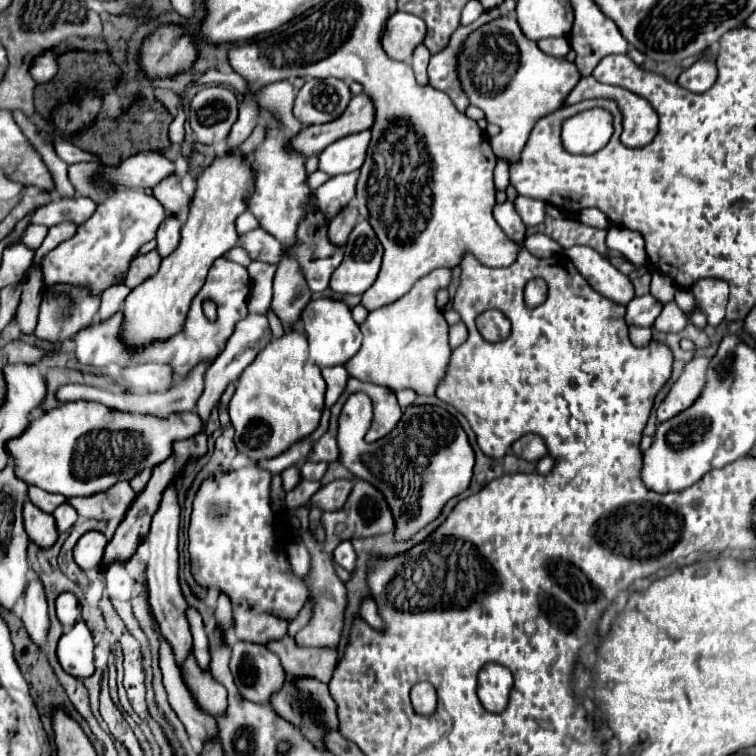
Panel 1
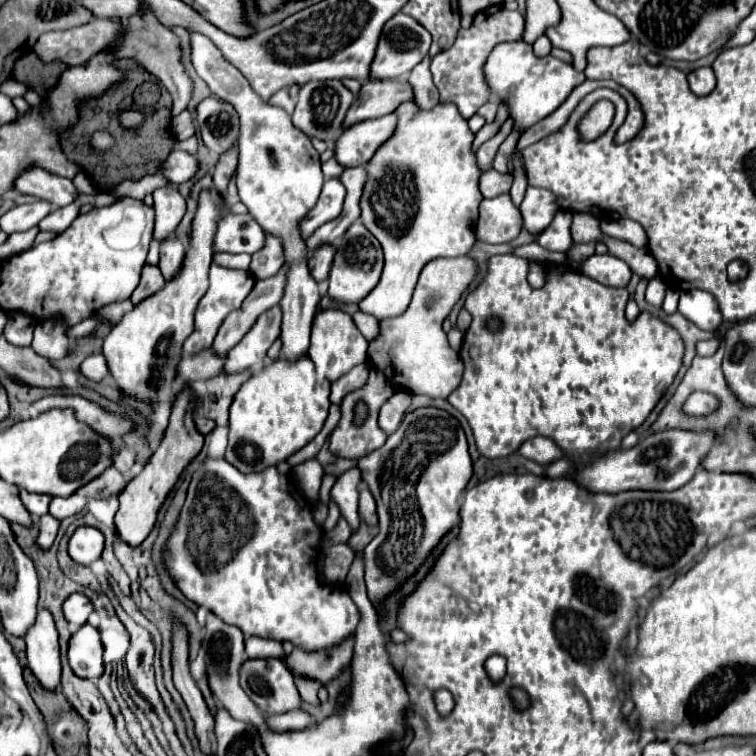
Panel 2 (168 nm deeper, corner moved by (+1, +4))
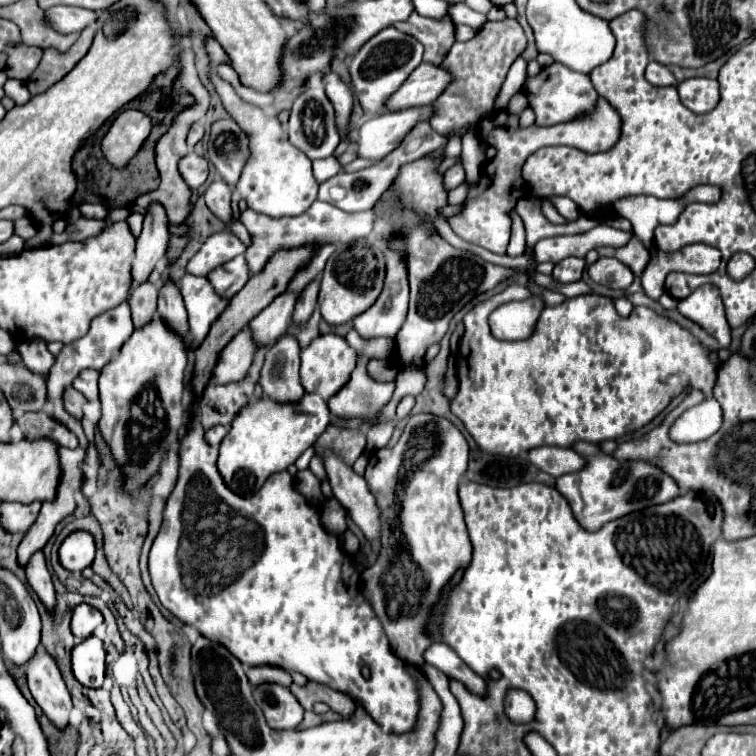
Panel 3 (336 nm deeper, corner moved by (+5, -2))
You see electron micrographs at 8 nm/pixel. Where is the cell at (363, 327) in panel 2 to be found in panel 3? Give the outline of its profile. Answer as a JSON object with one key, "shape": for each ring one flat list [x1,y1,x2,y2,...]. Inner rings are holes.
{"shape":[[350,330,346,334,346,340,356,352,362,352,366,358,386,358,394,350,394,340,390,340,390,338,364,340,356,334,356,330]]}

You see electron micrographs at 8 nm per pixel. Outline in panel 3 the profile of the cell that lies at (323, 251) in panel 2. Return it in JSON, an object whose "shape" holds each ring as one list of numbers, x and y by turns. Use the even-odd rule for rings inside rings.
{"shape":[[312,282,300,292,300,300,298,300,296,310,294,310,294,324,306,324,308,322,308,318,314,312,316,300,318,300,318,284]]}

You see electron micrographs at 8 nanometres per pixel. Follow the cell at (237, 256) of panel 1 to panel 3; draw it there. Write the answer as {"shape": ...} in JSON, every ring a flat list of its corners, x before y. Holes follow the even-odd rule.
{"shape":[[236,256,208,274,208,282,212,284,216,294,220,294,226,300,230,300,248,282,248,278,250,278,250,272,244,256]]}

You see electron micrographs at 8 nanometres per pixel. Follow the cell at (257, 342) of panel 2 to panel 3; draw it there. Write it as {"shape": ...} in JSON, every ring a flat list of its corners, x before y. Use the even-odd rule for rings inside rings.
{"shape":[[284,292,276,296,252,322,250,328,256,332,256,342,266,346,278,340,292,324,292,312,298,300,298,292]]}

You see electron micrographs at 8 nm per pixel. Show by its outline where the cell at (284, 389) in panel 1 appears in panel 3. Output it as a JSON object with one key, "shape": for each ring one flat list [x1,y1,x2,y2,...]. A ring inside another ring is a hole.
{"shape":[[312,394,304,396,300,408,288,408,288,404,268,404,264,398,252,406,244,406,220,444,218,472,224,484,238,496,256,494,270,474,286,470,306,448,314,446,318,436,328,428,330,420,332,416,326,400]]}

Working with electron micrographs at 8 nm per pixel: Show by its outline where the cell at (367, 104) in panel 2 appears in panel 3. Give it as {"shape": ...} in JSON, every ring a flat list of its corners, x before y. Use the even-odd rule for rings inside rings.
{"shape":[[422,62,412,76,400,86,398,92,392,94,388,100,386,110,404,110,412,106,426,106,432,104,452,82,452,74,442,66]]}

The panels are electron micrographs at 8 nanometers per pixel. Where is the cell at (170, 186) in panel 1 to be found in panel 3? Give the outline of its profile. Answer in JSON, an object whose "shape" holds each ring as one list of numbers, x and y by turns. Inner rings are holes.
{"shape":[[152,204,146,218,142,234,136,238,136,256,132,262,132,288,144,284,154,270,156,262,166,254,168,246,168,218,164,216,164,208,160,204]]}

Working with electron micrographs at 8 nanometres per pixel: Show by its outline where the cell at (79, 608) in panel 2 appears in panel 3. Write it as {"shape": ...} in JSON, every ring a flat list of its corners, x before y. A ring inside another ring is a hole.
{"shape":[[80,604,76,606,76,612,72,614,72,634,80,640,92,636,92,632,96,630,96,626,102,624,102,614,88,606,88,604]]}

